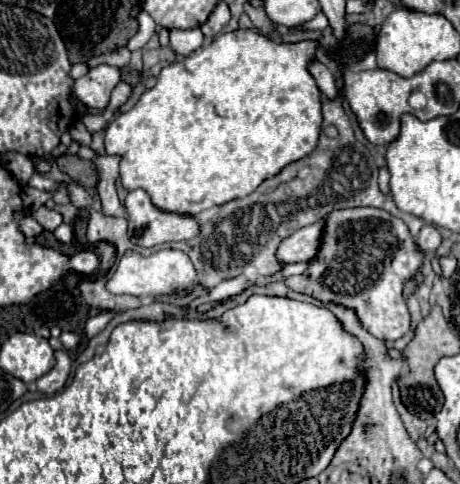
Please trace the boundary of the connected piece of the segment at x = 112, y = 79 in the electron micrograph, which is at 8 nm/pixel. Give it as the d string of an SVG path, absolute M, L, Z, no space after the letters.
M102 62L102 64L90 68L86 76L82 76L82 78L76 80L76 84L74 84L74 96L80 98L80 100L82 100L86 106L90 106L90 108L106 108L108 98L110 98L110 92L112 92L112 88L114 88L118 82L120 82L120 70L118 70L116 66L110 66L110 64Z

